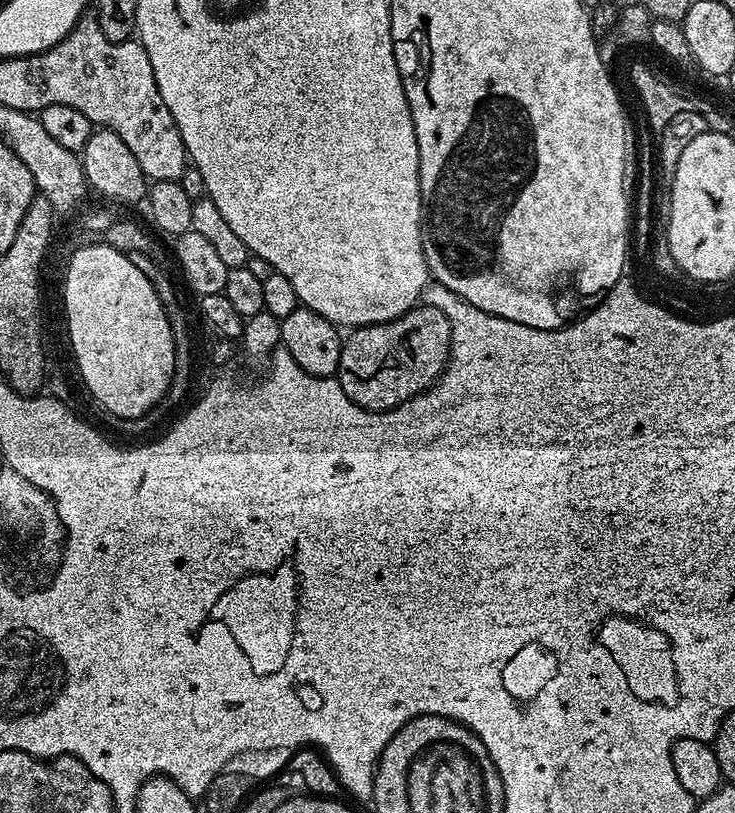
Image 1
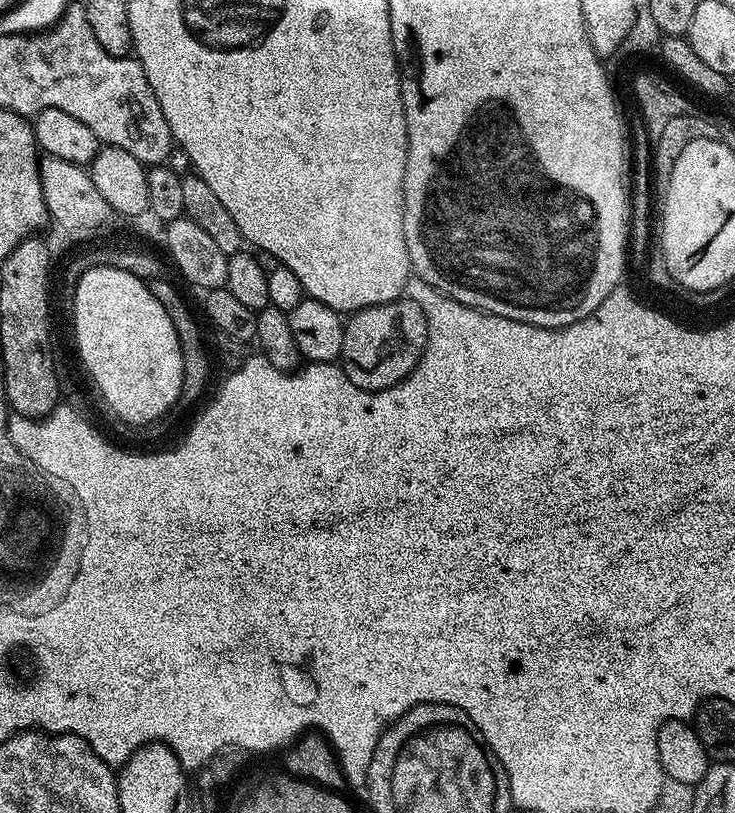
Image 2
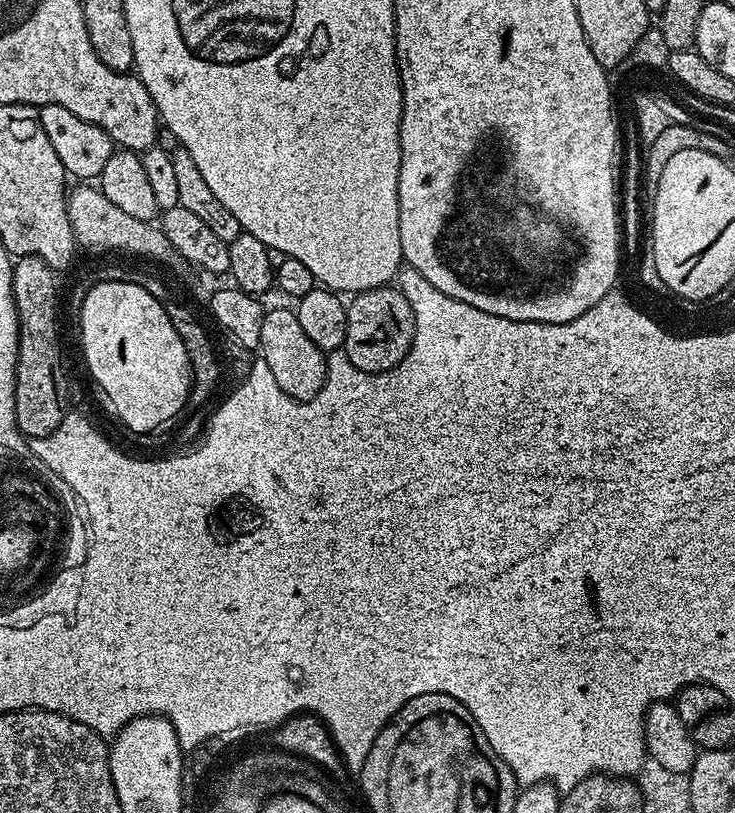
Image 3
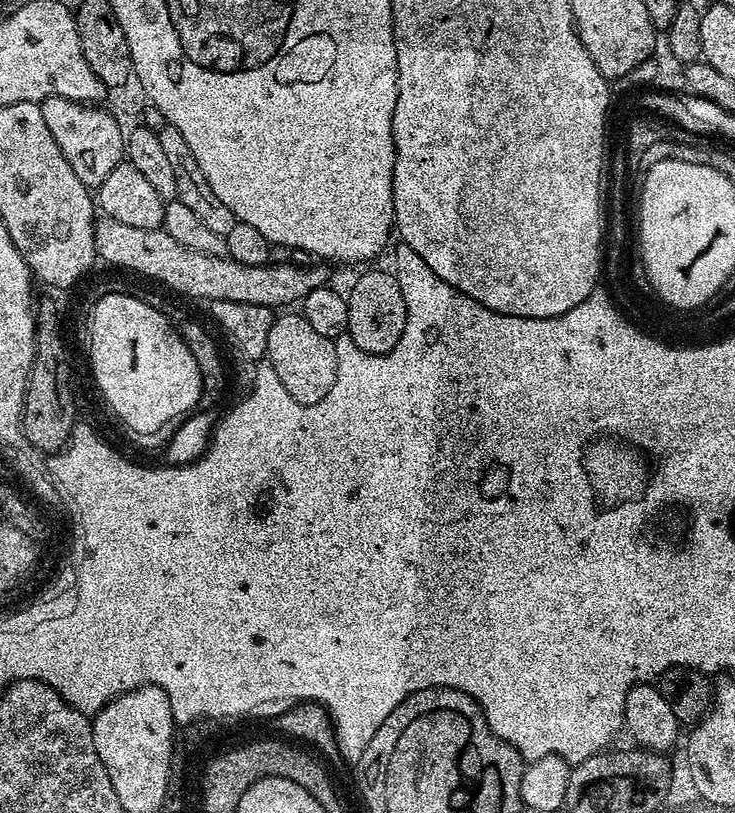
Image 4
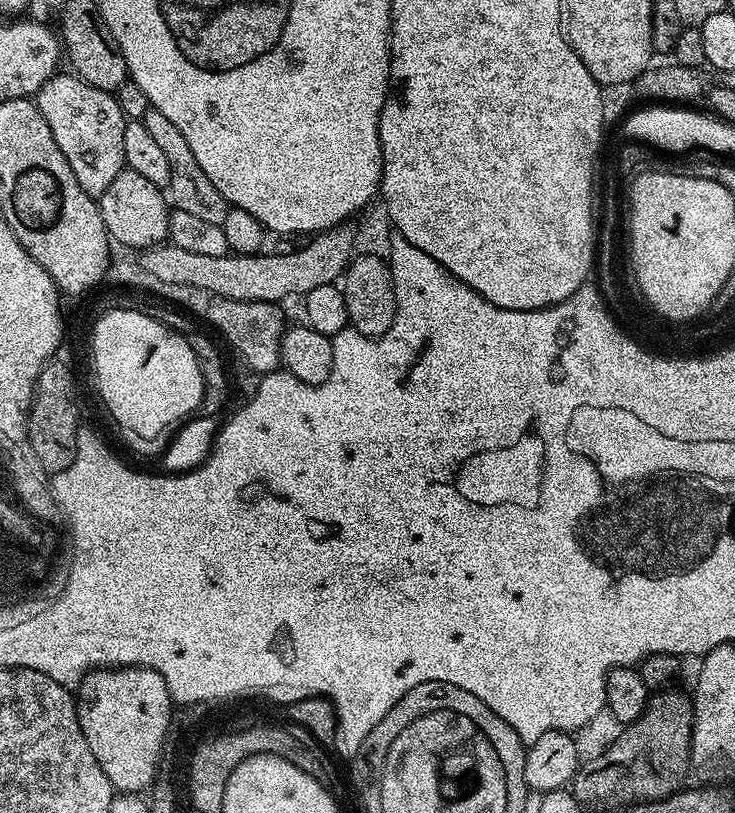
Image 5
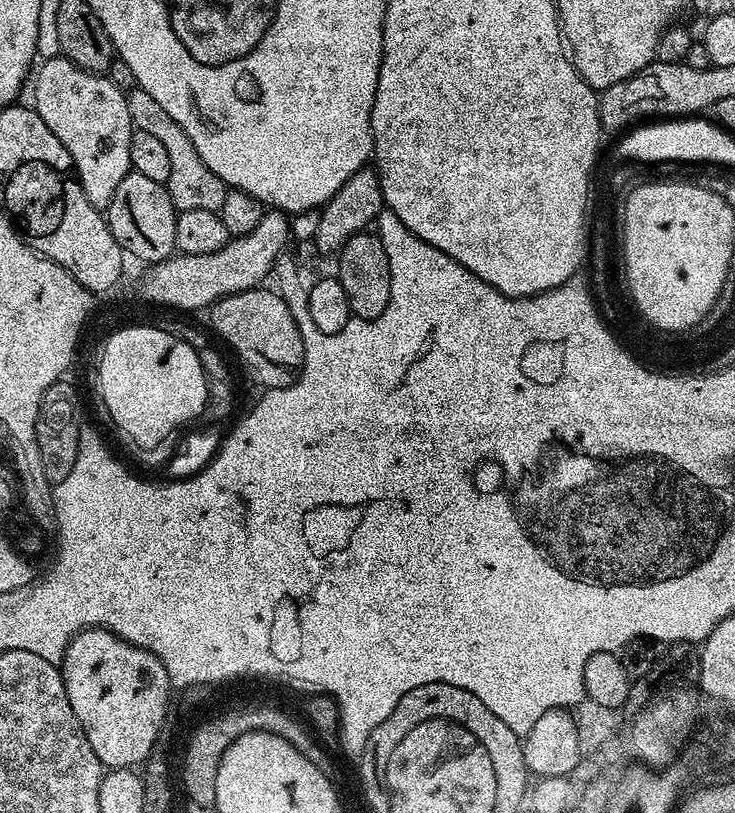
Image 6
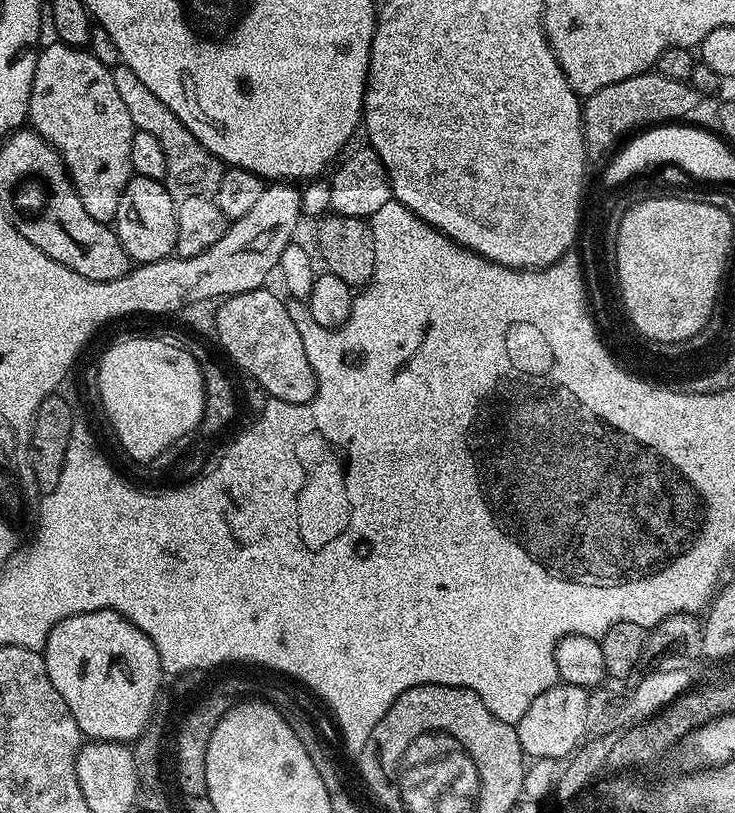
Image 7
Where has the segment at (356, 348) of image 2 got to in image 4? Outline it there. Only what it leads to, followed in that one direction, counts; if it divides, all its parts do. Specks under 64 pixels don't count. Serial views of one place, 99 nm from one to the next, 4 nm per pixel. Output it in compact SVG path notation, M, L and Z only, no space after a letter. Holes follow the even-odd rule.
M391 271L364 272L352 284L352 293L347 293L348 331L347 336L362 350L370 354L386 354L398 346L402 330L406 326L406 302L402 290Z

